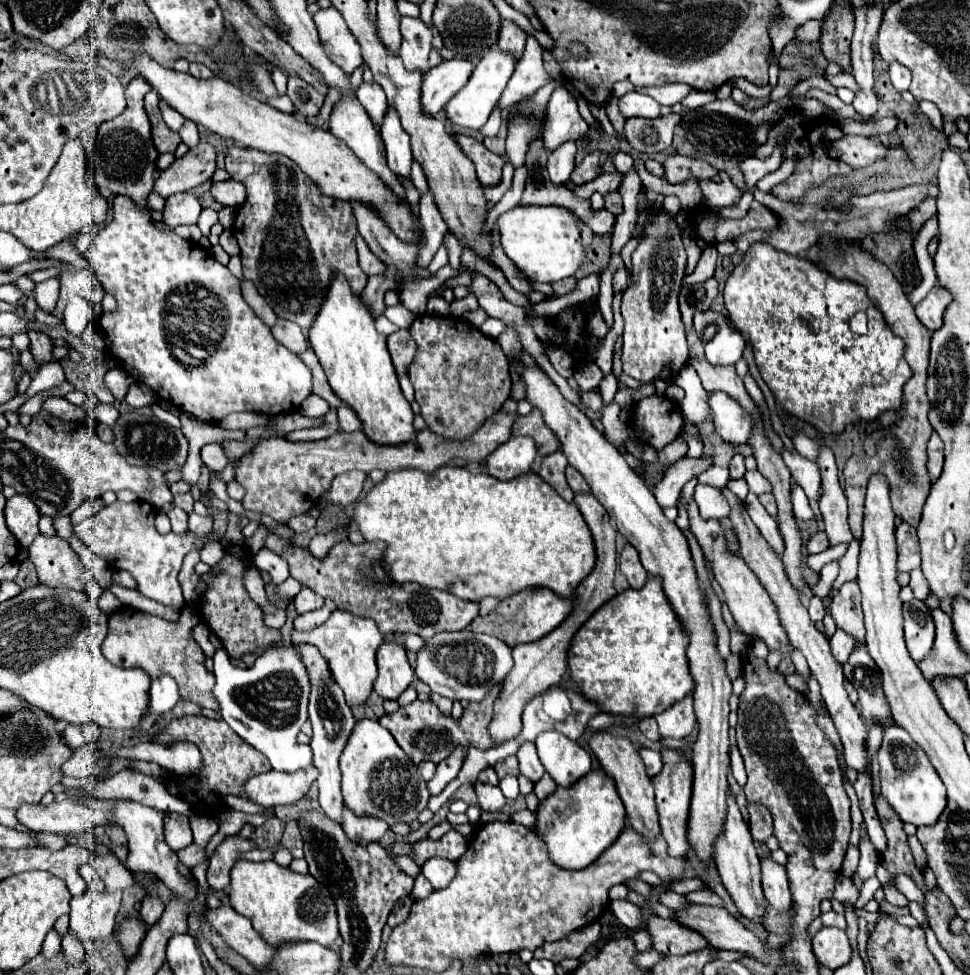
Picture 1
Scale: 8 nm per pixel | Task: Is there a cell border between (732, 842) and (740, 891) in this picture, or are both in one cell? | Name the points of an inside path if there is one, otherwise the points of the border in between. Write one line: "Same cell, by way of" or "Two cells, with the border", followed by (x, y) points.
Same cell, by way of (732, 881)

